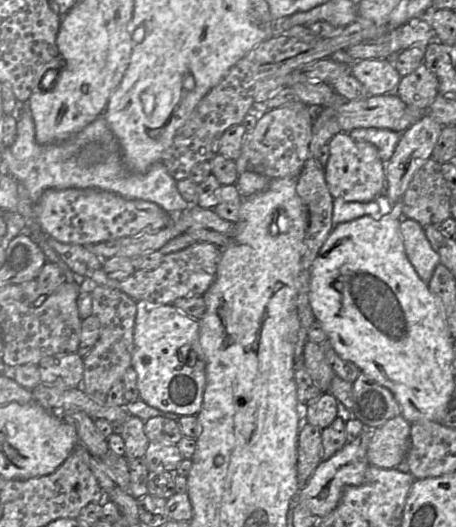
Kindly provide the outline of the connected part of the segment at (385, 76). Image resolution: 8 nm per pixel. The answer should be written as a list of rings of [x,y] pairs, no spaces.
[[[363,59],[350,65],[350,73],[365,87],[367,93],[395,93],[400,74],[389,59]]]

